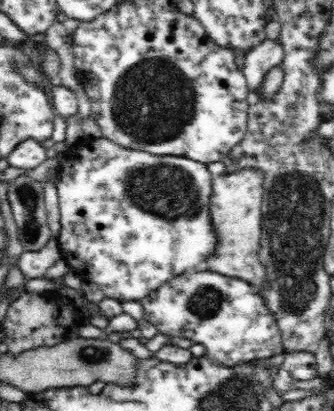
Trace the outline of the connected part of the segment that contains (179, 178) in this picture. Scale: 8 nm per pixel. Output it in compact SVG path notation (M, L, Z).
M104 136L101 138L92 138L82 141L82 143L73 146L73 150L66 151L59 155L59 166L57 172L57 196L60 212L60 231L57 237L62 260L70 265L71 270L82 273L86 277L86 282L97 284L106 298L114 298L118 301L140 301L152 291L164 286L164 283L170 282L178 275L184 274L188 269L198 267L200 263L207 261L216 251L215 227L212 226L210 218L210 197L212 195L212 175L208 166L196 160L188 159L184 156L175 155L152 155L145 151L136 151L130 148L122 147Z

